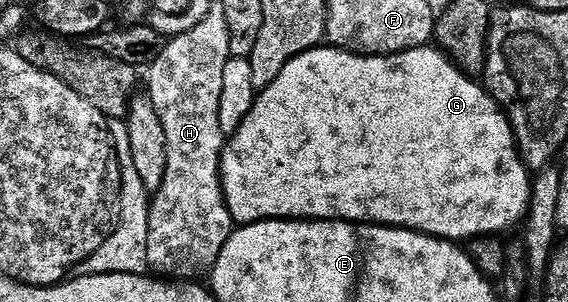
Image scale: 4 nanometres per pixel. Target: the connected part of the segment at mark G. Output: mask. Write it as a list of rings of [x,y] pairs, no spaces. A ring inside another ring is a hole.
[[[313,46],[307,50],[301,50],[297,56],[287,60],[281,72],[257,95],[256,101],[252,103],[250,114],[240,124],[240,129],[231,133],[230,139],[225,143],[224,151],[220,154],[220,184],[224,187],[224,200],[237,225],[256,224],[259,220],[347,220],[358,224],[379,224],[389,228],[411,228],[413,232],[422,232],[425,236],[437,236],[440,240],[471,242],[477,238],[495,237],[500,234],[496,232],[504,232],[507,228],[514,227],[520,219],[523,221],[529,215],[529,204],[532,202],[533,194],[533,177],[530,175],[530,169],[520,158],[516,147],[516,135],[512,132],[513,124],[508,121],[504,109],[488,95],[487,91],[473,77],[461,72],[439,47],[411,48],[409,52],[396,52],[392,56],[358,56],[355,52],[344,52],[341,48],[320,47]]]

